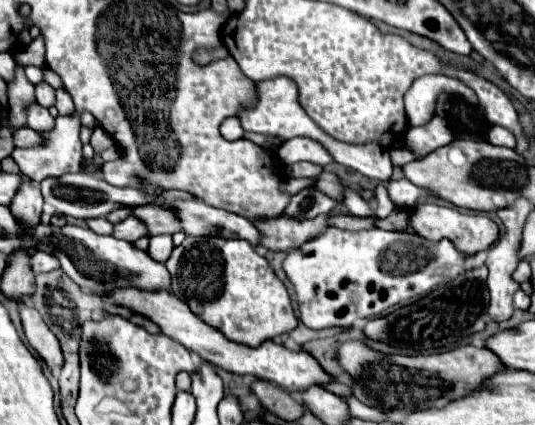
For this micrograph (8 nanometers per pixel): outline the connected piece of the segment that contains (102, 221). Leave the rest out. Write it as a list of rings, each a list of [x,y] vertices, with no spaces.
[[[92,218],[92,220],[86,220],[86,224],[96,234],[112,234],[112,228],[114,228],[110,222],[106,222],[106,218]]]

